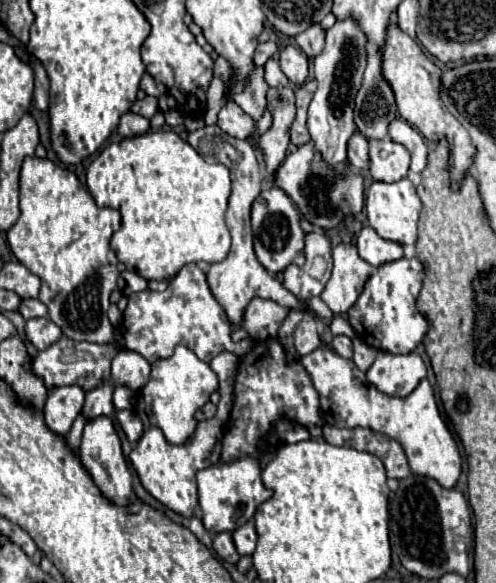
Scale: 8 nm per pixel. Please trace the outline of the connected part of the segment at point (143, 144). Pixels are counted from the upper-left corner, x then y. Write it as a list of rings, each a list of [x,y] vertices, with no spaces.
[[[148,131],[108,145],[88,167],[86,185],[98,207],[120,211],[122,225],[112,235],[112,249],[126,269],[136,271],[146,281],[174,277],[186,263],[222,261],[230,251],[230,233],[224,221],[230,197],[228,169],[220,163],[206,163],[198,151],[174,131]]]

